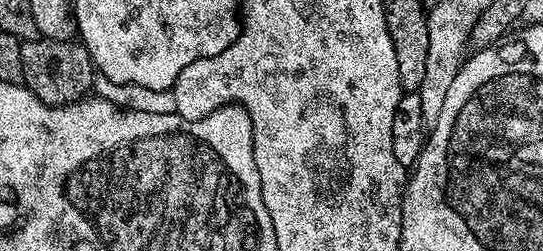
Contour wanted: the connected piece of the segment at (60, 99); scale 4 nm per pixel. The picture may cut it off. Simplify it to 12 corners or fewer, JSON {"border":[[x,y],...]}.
{"border":[[76,39],[23,40],[23,84],[50,106],[83,98],[96,68]]}

